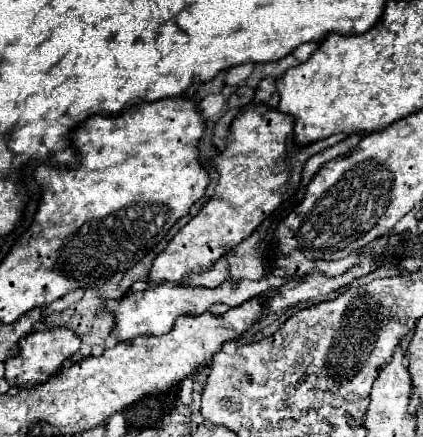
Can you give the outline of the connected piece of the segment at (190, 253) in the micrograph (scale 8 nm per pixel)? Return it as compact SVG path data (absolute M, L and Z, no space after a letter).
M248 104L230 128L228 148L216 156L216 170L220 174L214 196L206 206L170 240L166 250L156 256L148 282L180 282L190 272L210 268L232 246L248 238L264 218L268 218L284 200L296 194L302 168L306 160L320 150L334 146L346 134L334 134L326 140L298 146L294 142L294 118L266 104Z

